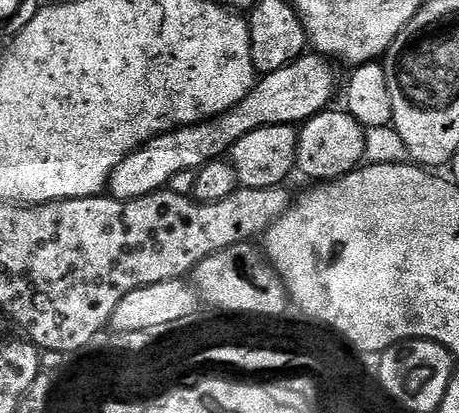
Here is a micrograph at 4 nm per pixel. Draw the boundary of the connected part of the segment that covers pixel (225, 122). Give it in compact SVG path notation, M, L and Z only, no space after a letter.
M313 52L297 57L290 65L280 67L280 71L265 74L255 84L254 90L235 109L229 109L209 121L199 125L185 125L159 137L144 142L136 151L128 154L112 171L108 186L109 196L117 201L127 201L156 193L169 186L172 175L180 171L197 171L208 163L225 158L237 141L244 139L252 131L265 125L293 125L305 123L309 117L325 113L331 108L334 92L339 92L340 77L327 58Z

